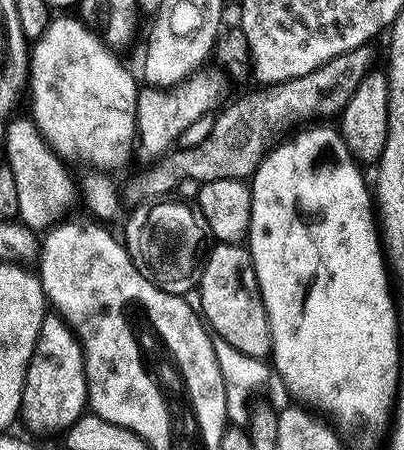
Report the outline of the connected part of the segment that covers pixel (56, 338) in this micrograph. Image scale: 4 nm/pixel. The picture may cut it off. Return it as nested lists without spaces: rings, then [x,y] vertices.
[[[49,313],[41,321],[41,333],[25,373],[22,422],[27,422],[35,431],[62,432],[72,427],[88,407],[84,347],[62,315]]]

